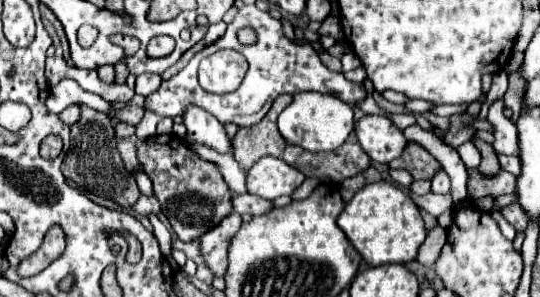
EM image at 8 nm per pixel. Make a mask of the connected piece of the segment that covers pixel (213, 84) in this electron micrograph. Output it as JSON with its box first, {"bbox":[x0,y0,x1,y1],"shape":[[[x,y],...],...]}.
{"bbox":[200,49,248,93],"shape":[[[222,49],[200,63],[200,85],[210,93],[238,89],[248,71],[248,61],[234,49]]]}

